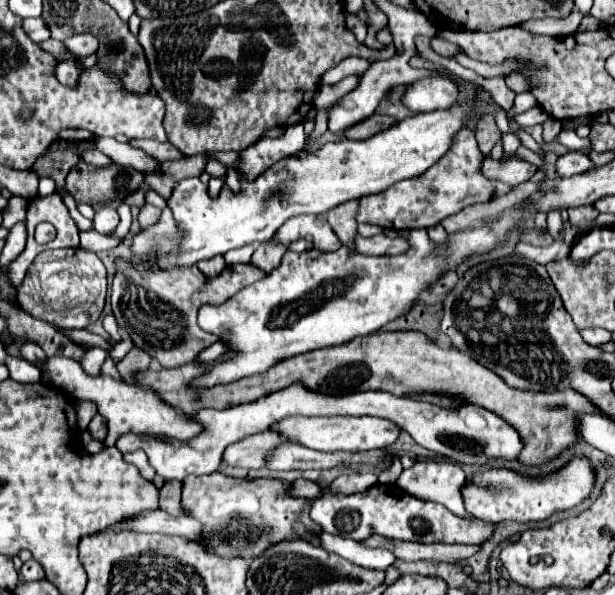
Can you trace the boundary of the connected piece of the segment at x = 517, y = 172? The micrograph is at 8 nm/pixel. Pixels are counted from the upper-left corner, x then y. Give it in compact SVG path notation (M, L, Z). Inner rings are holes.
M485 155L483 159L483 173L487 175L487 179L507 183L509 187L517 187L529 181L535 175L535 171L537 171L537 165L517 157L505 157L501 161L495 161L491 155Z

